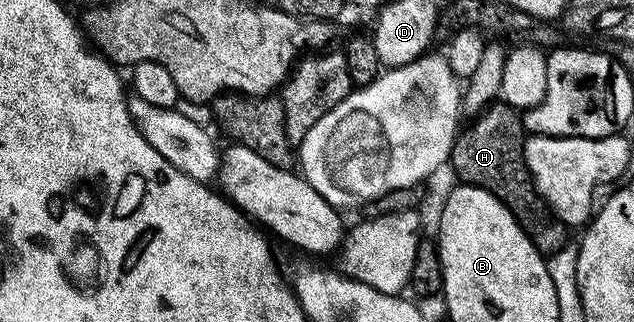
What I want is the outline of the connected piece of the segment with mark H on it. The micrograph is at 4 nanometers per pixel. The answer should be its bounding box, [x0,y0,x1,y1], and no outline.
[450,101,570,257]

